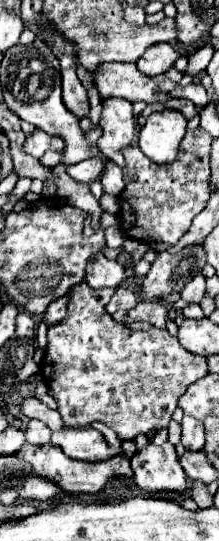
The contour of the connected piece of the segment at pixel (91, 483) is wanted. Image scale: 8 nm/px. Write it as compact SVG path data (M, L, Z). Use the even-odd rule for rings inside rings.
M24 444L24 448L18 452L20 458L28 460L32 464L32 472L38 472L40 476L48 476L50 480L56 482L56 486L60 486L64 492L70 494L98 494L106 488L106 484L112 478L124 478L126 484L132 484L132 468L130 468L130 458L120 454L114 456L110 460L104 462L78 462L78 460L70 460L68 456L64 456L64 452L60 452L60 448L52 446L52 444L44 444L44 446L30 446Z

